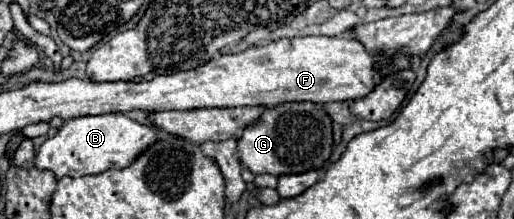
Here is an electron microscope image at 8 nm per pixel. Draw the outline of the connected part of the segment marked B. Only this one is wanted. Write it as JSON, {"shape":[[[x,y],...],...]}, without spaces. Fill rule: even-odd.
{"shape":[[[101,114],[101,116],[79,116],[65,120],[55,136],[47,138],[35,154],[35,168],[49,170],[55,178],[63,176],[87,176],[101,174],[111,168],[129,166],[149,144],[157,140],[155,128],[129,120],[123,114]]]}

